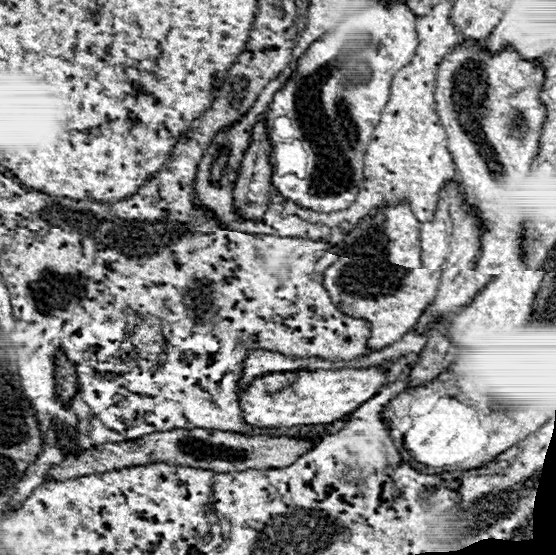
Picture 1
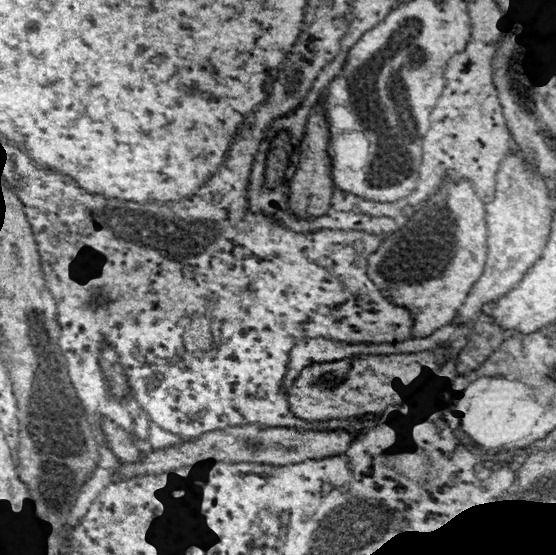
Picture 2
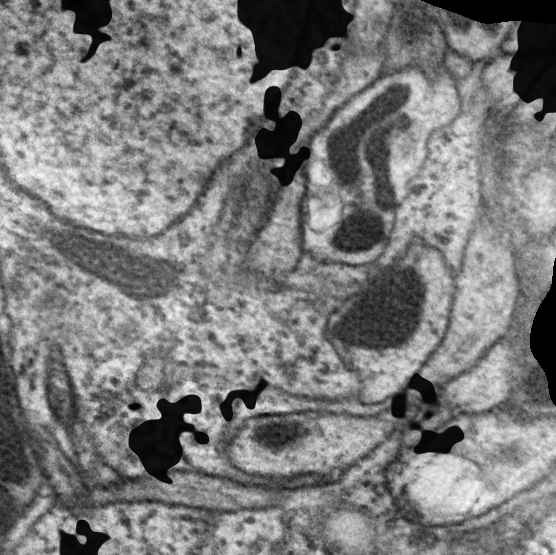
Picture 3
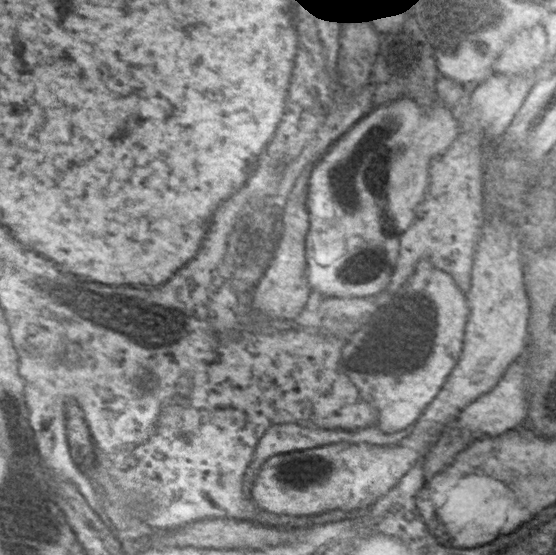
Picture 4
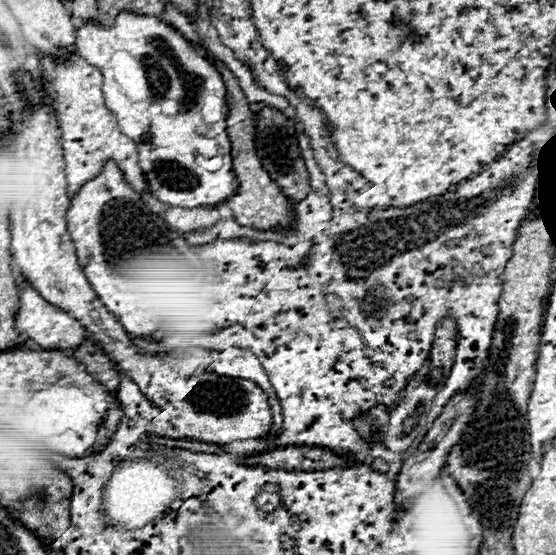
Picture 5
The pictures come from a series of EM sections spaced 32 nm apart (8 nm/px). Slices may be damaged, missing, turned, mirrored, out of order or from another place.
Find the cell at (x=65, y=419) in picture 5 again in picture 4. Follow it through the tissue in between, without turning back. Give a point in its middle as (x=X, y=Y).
(x=495, y=487)

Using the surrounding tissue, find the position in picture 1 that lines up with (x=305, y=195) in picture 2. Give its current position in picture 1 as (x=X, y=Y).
(x=244, y=202)

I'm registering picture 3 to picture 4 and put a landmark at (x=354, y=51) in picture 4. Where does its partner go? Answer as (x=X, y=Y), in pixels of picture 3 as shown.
(x=366, y=21)

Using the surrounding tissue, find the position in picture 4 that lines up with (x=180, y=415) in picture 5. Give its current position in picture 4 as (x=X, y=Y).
(x=341, y=488)

